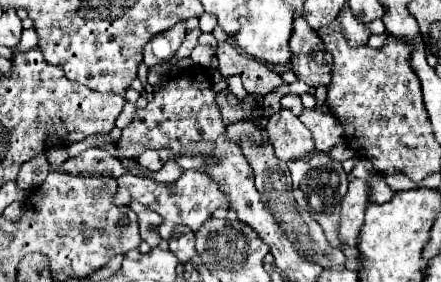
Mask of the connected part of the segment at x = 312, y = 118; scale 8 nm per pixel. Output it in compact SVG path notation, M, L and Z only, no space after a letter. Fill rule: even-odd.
M304 109L298 117L310 129L314 147L318 151L330 151L336 143L344 141L344 129L340 127L340 121L334 115Z

